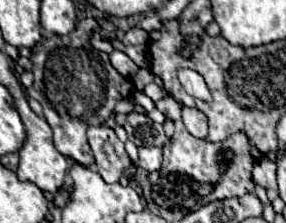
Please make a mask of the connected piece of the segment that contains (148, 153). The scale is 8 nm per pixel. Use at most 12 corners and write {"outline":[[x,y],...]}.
{"outline":[[140,147],[140,167],[158,171],[162,163],[160,147]]}

